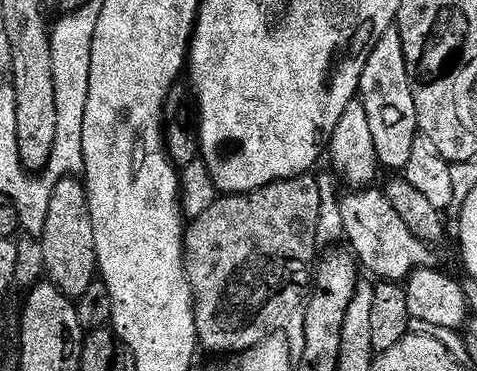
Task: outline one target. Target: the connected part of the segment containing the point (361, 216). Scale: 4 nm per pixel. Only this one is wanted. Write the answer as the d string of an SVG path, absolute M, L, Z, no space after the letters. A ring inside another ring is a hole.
M352 190L347 193L348 197L345 195L341 199L342 226L344 227L343 239L350 245L351 251L354 253L357 261L365 269L368 267L374 275L380 276L376 278L384 282L407 281L408 277L416 269L429 267L433 263L433 249L421 242L414 234L410 234L410 226L406 226L406 222L402 222L398 210L394 210L394 206L388 201L388 197L383 191L372 191L376 190Z

